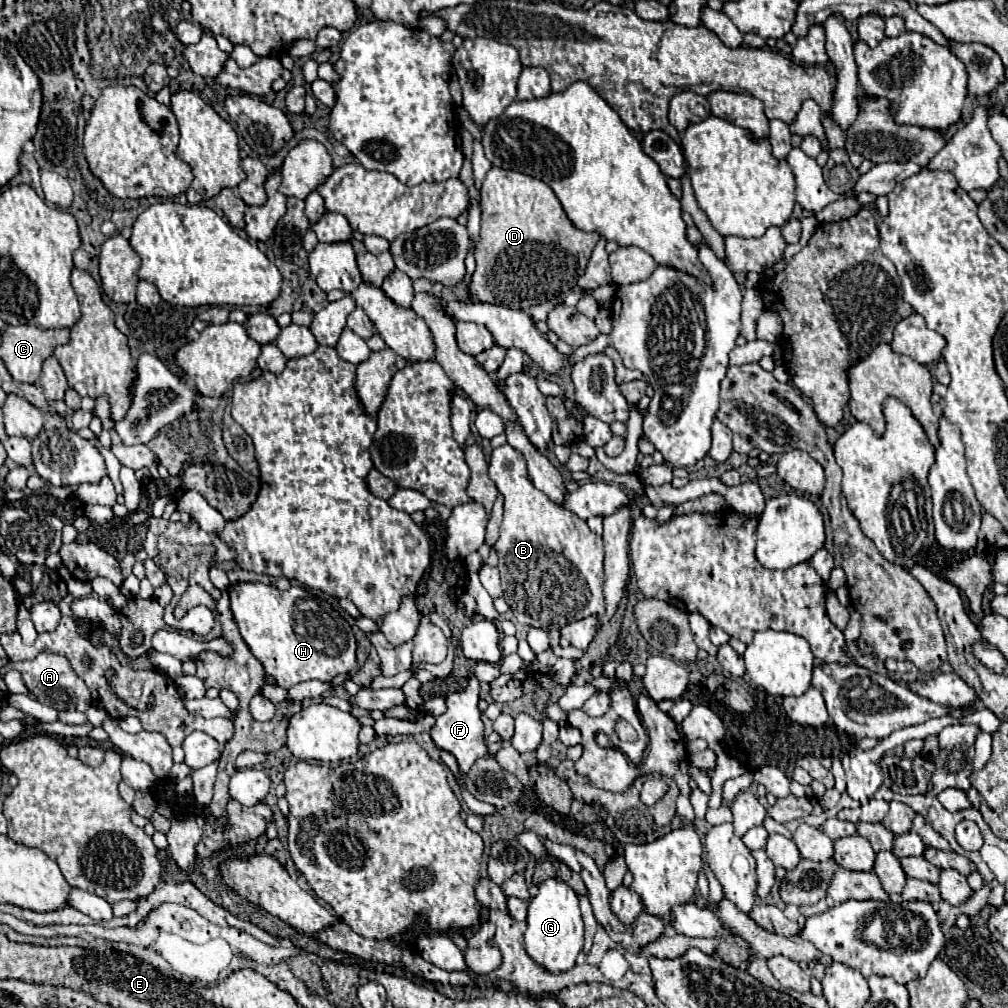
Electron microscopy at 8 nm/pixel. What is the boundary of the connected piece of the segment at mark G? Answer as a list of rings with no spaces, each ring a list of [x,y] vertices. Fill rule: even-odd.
[[[550,877],[538,885],[538,895],[528,903],[528,921],[524,931],[524,945],[528,955],[542,963],[548,971],[568,971],[574,967],[578,953],[582,951],[584,943],[584,923],[578,907],[576,891],[566,885],[562,879]],[[528,937],[528,943],[526,943]]]

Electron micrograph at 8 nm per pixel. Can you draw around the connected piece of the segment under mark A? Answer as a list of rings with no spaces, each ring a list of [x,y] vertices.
[[[38,655],[32,661],[18,663],[16,669],[22,673],[22,679],[26,687],[38,697],[40,703],[46,703],[58,711],[64,709],[76,709],[76,711],[86,711],[90,707],[90,691],[86,691],[84,681],[72,671],[68,659],[62,659],[62,655]]]

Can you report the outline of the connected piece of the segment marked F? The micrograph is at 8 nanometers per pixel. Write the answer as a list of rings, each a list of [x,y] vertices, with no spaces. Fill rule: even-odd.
[[[474,673],[468,677],[468,685],[462,691],[454,691],[446,697],[446,713],[436,717],[434,727],[430,729],[432,741],[438,749],[444,749],[452,753],[458,761],[458,767],[462,773],[466,773],[476,759],[486,757],[486,739],[484,739],[484,725],[480,721],[480,711],[478,711],[478,679]]]

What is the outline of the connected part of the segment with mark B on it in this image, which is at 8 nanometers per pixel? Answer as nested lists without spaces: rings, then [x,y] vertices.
[[[502,445],[492,451],[490,457],[490,479],[496,483],[498,491],[504,495],[504,519],[500,523],[500,537],[494,543],[494,551],[500,557],[498,569],[502,577],[504,599],[510,605],[514,617],[520,623],[530,627],[538,627],[544,631],[562,629],[568,623],[580,621],[590,615],[604,615],[604,543],[602,537],[592,533],[584,519],[564,509],[562,505],[548,499],[542,491],[538,491],[528,475],[526,461],[522,453],[514,451],[510,445]]]

